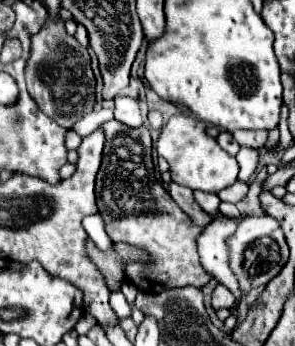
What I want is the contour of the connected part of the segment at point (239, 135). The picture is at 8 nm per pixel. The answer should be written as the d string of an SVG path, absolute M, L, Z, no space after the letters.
M235 131L233 137L235 137L235 141L237 141L241 147L259 149L259 147L265 147L267 131Z

